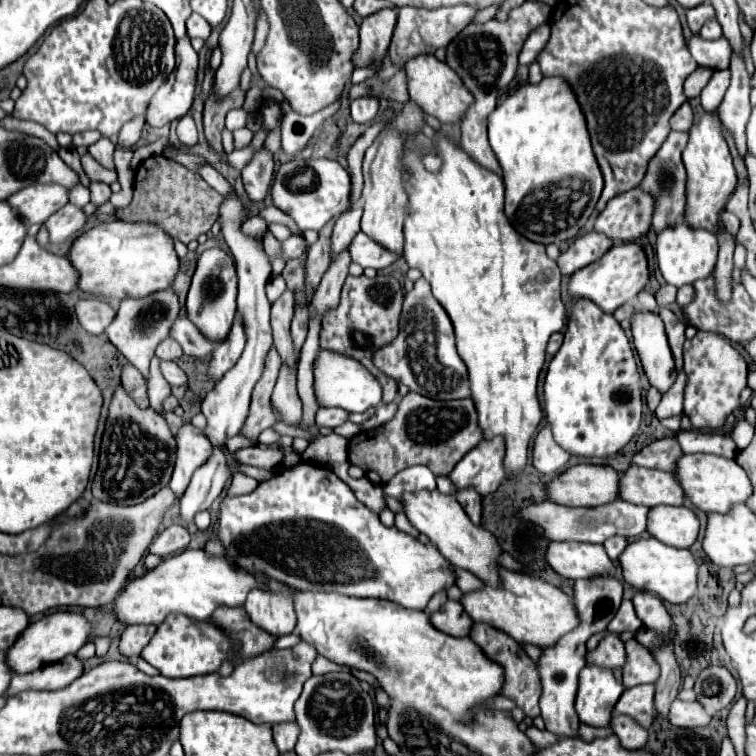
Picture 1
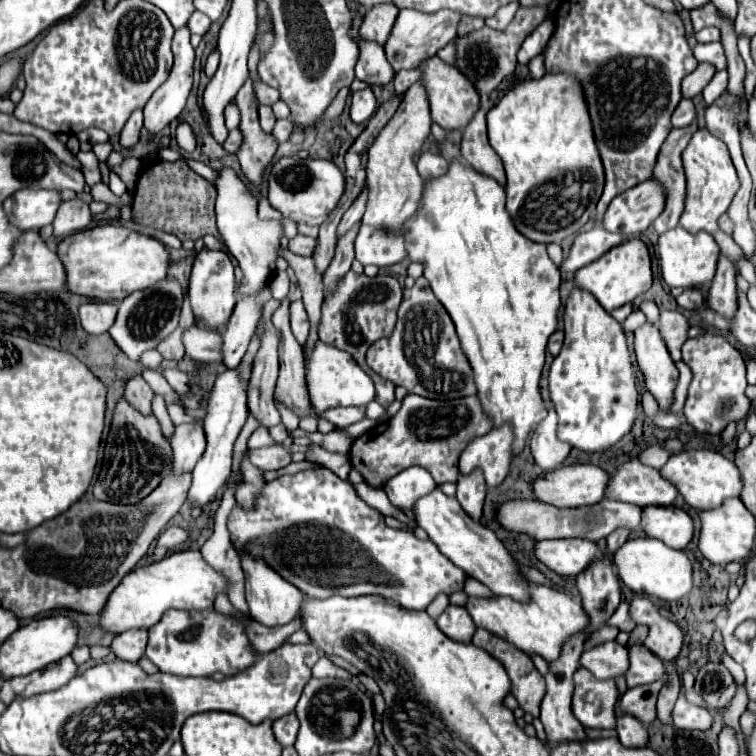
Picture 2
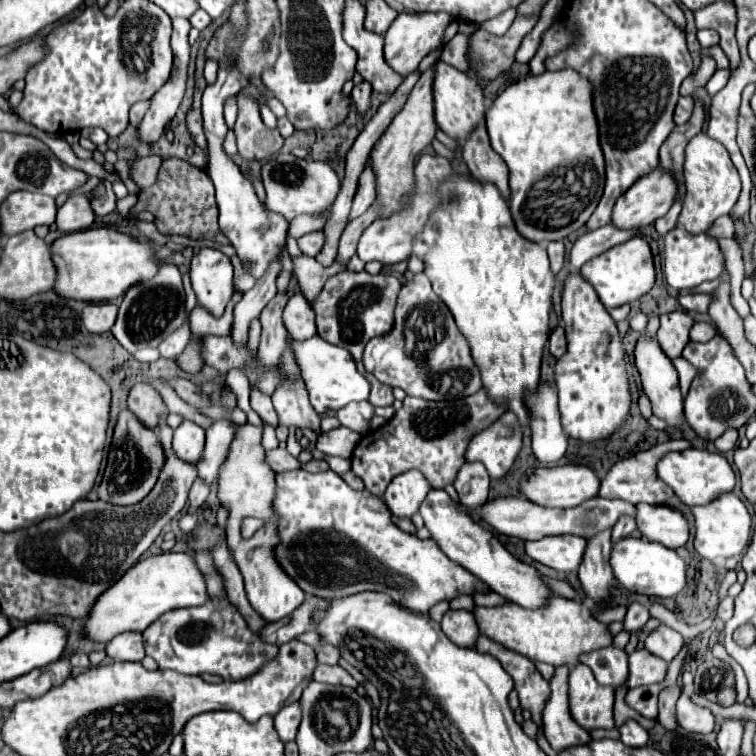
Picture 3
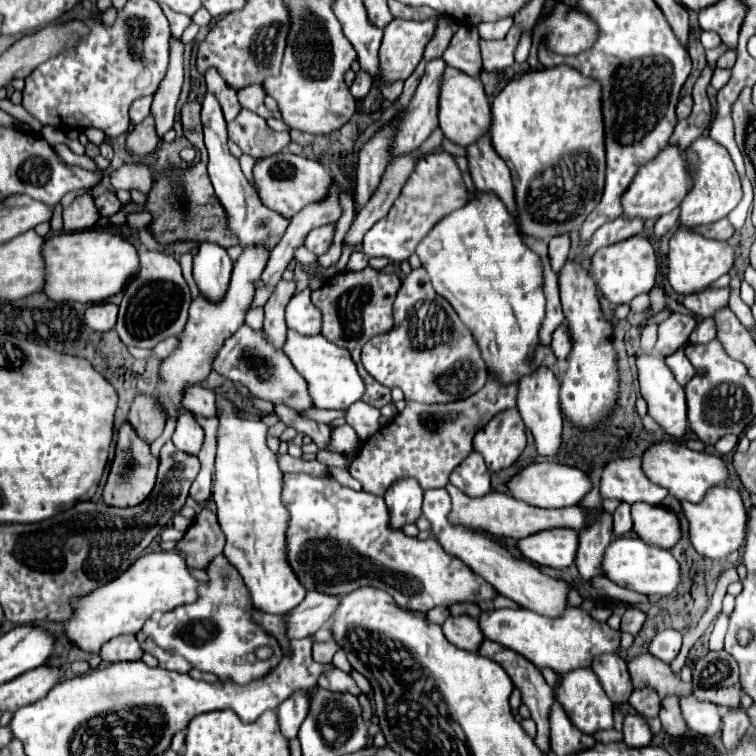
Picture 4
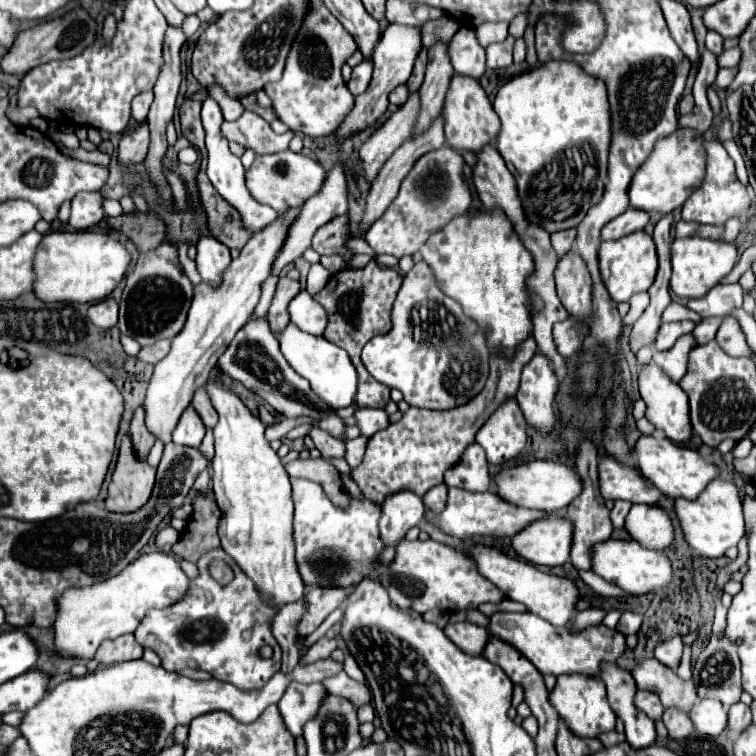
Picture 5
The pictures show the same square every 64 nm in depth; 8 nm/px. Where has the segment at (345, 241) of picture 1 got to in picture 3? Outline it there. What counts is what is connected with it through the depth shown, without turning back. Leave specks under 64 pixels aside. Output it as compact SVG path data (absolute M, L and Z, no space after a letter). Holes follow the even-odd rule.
M368 160L366 166L364 166L364 172L360 174L360 180L358 180L358 190L356 190L356 196L354 196L350 220L364 214L374 200L376 200L376 174L372 170L372 162Z

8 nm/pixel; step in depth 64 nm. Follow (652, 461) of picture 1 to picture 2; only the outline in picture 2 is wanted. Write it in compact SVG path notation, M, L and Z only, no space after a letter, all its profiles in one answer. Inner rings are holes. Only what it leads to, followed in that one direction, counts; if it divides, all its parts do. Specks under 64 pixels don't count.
M652 446L652 448L648 448L646 452L640 454L640 460L642 460L644 464L652 466L652 468L660 468L660 466L666 464L666 460L668 460L670 456L672 456L672 454L666 452L666 450L662 450L660 446Z

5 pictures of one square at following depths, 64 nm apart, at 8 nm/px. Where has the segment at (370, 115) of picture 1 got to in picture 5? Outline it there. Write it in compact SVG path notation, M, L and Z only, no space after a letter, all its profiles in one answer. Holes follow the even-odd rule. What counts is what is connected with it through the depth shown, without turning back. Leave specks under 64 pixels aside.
M362 60L358 66L352 68L352 78L348 82L348 88L354 96L358 96L360 92L364 92L364 88L368 88L372 78L372 60Z

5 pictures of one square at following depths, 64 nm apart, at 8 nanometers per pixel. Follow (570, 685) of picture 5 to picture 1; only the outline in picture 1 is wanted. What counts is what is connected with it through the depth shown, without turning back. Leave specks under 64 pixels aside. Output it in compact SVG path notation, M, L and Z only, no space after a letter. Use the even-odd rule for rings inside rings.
M582 668L578 676L576 712L582 724L606 728L612 722L612 710L618 702L624 686L616 682L612 672L602 672L600 668Z

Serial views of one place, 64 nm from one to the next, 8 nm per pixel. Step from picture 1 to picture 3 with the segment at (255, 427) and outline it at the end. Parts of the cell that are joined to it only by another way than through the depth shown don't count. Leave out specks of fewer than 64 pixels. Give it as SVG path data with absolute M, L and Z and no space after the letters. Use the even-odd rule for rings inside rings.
M282 292L276 294L264 308L264 312L260 314L260 322L262 322L262 338L260 338L260 362L262 366L274 366L280 358L282 352L288 344L288 332L284 328L282 322L282 310L286 306L290 298L290 292ZM252 390L252 394L250 394L250 406L252 406L254 412L260 414L260 418L262 418L266 424L278 426L276 410L274 410L274 406L272 406L272 398L264 396L264 394L258 392L258 390Z

